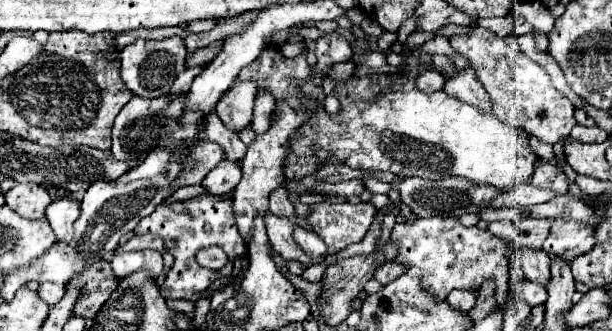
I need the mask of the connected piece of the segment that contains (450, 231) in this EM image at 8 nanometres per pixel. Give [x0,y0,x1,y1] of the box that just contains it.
[391,218,509,306]

